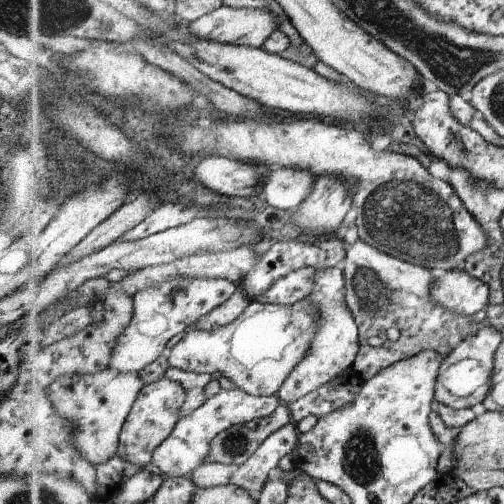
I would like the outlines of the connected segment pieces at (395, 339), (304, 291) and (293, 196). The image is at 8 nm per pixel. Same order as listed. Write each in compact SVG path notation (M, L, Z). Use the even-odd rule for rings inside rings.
M360 239L350 246L344 260L346 304L360 331L359 352L353 368L359 372L364 381L372 380L379 372L385 371L401 360L416 356L422 351L435 350L447 356L454 352L455 348L465 341L465 338L473 337L477 332L493 326L488 317L483 322L475 322L471 316L462 316L437 305L432 296L436 279L429 268L380 252Z
M301 268L281 278L268 292L265 292L259 302L273 305L293 305L310 296L314 287L317 269Z
M282 168L269 172L261 184L265 201L276 209L295 210L313 191L316 178L310 171Z

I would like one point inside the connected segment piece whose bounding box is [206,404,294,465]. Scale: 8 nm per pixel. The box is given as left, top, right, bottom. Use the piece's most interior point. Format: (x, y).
(239, 444)

